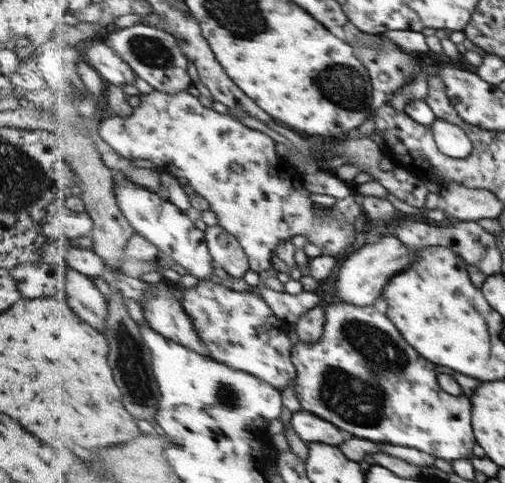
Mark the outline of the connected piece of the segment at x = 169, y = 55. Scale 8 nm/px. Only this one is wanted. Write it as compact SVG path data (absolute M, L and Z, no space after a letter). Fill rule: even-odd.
M136 23L130 28L119 29L110 34L104 39L104 43L120 54L120 57L133 67L137 75L155 90L174 94L186 91L193 85L188 73L189 59L184 55L175 35L148 27L146 24Z

